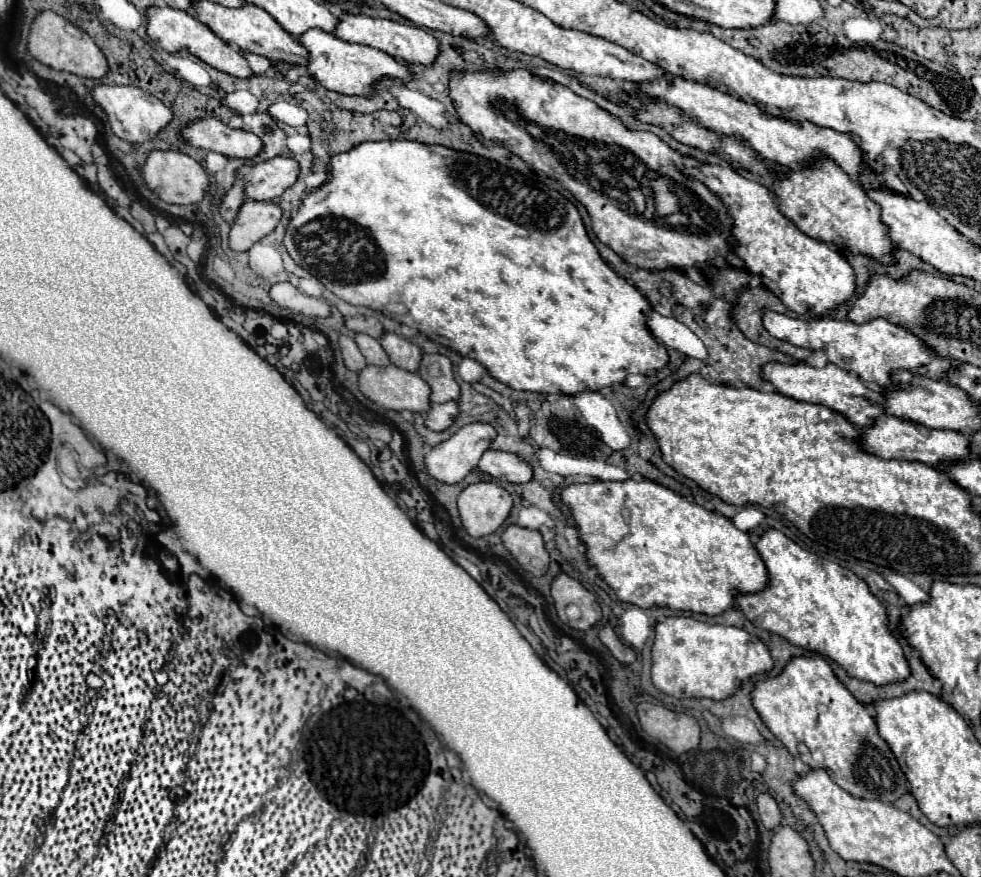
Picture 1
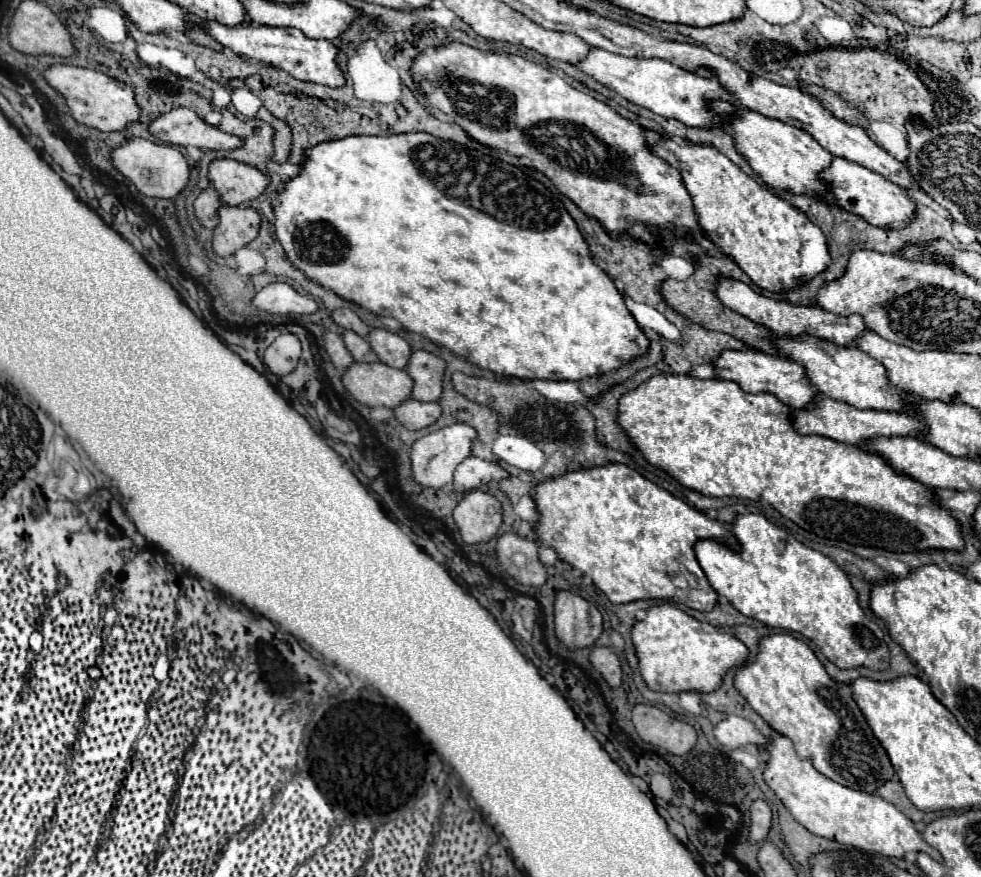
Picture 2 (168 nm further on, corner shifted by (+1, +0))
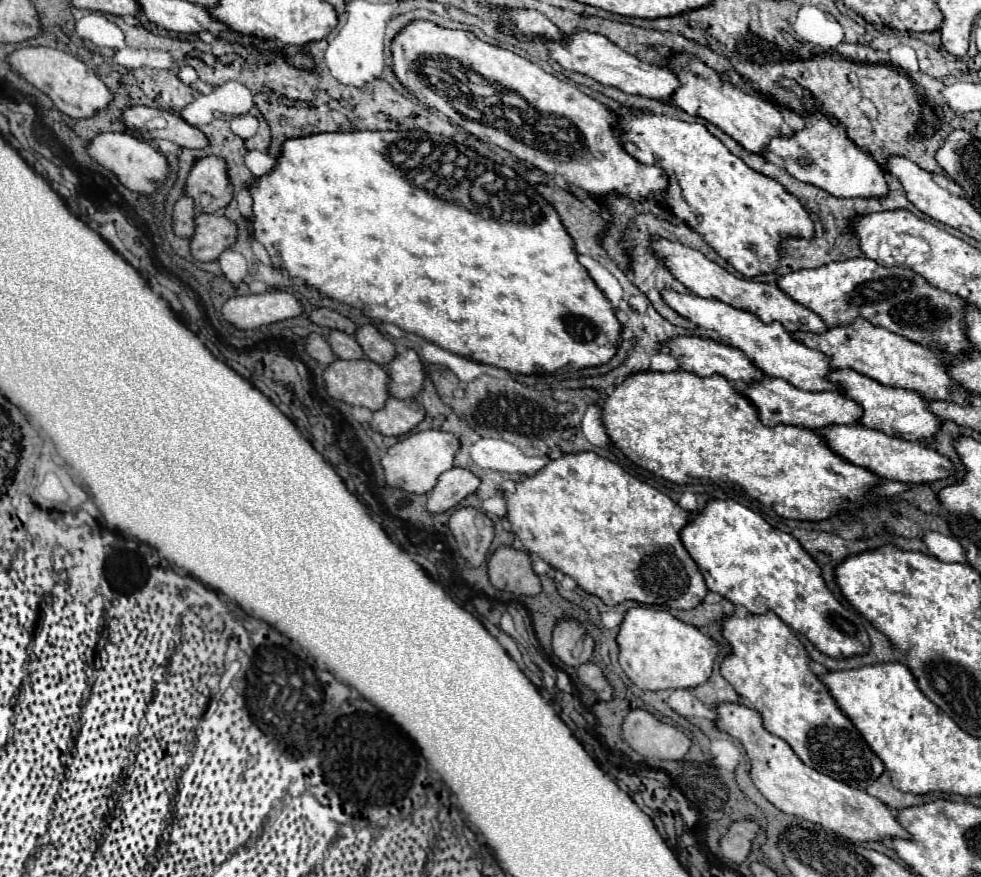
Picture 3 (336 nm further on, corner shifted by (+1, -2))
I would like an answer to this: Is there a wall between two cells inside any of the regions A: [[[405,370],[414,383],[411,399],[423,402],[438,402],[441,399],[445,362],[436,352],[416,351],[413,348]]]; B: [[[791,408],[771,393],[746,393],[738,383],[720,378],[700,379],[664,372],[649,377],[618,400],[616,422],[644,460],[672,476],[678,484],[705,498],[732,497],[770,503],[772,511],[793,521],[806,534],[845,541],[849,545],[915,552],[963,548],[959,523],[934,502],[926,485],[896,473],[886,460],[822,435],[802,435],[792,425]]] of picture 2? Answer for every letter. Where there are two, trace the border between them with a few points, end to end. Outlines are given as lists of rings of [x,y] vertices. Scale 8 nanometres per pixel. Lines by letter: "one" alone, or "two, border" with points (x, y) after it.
A: one
B: one

